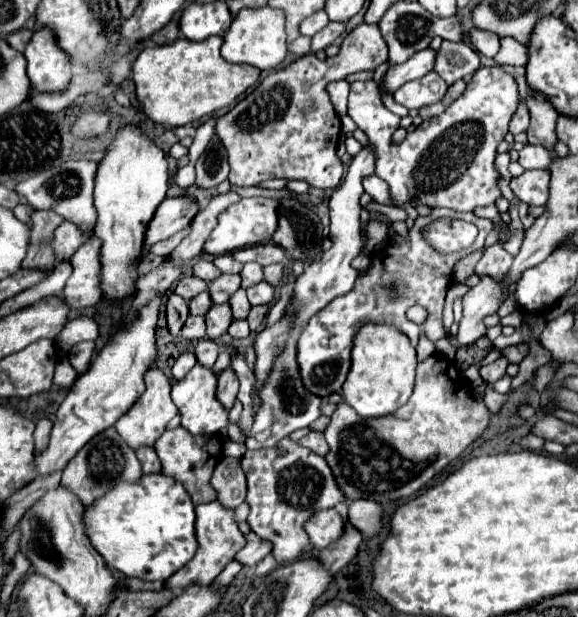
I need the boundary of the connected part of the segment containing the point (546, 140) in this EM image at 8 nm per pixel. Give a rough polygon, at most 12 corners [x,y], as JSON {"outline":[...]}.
{"outline":[[520,97],[530,111],[528,143],[552,151],[558,111],[548,99]]}

